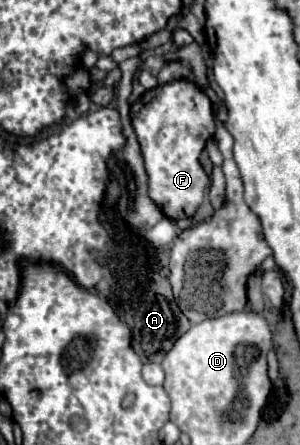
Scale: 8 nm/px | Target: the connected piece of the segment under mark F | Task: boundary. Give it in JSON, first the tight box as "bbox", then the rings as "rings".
{"bbox":[130,79,216,221],"rings":[[[176,79],[146,91],[132,107],[130,121],[140,143],[140,151],[148,173],[148,195],[174,221],[194,217],[210,185],[198,157],[208,137],[216,131],[212,103],[208,95],[192,81]]]}

